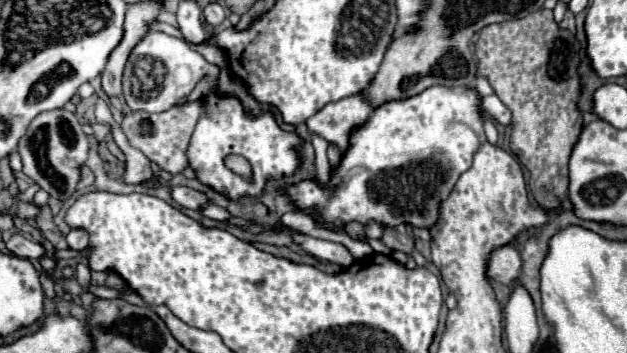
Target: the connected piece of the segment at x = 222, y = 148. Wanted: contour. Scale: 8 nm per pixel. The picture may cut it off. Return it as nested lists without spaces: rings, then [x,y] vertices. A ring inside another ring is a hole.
[[[216,91],[202,97],[202,107],[204,107],[202,117],[198,119],[198,125],[186,149],[188,165],[190,169],[194,169],[196,179],[202,185],[212,187],[214,191],[218,191],[220,195],[232,201],[238,201],[244,195],[252,199],[260,199],[270,179],[280,181],[282,177],[290,177],[300,169],[302,165],[300,151],[302,151],[304,139],[300,139],[296,131],[290,131],[290,133],[282,131],[270,111],[262,111],[258,115],[250,113],[244,109],[238,97],[222,97]],[[228,155],[242,155],[250,161],[252,171],[254,171],[252,183],[232,173],[224,165],[224,159]]]

